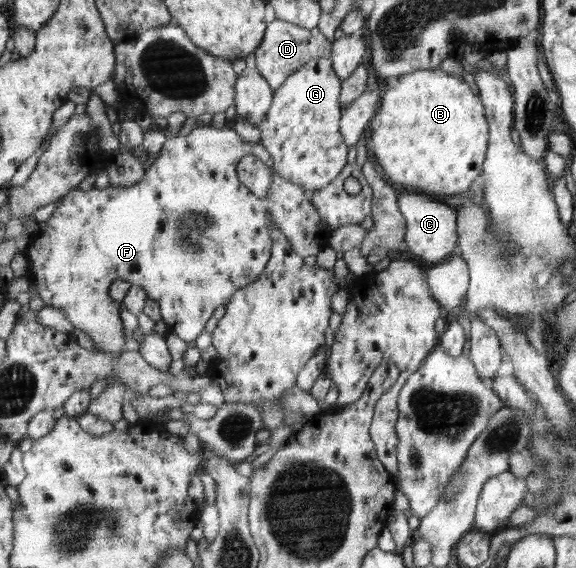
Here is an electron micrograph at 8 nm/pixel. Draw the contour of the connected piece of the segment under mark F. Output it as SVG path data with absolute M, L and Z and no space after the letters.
M196 124L194 129L187 136L173 136L164 144L163 150L156 160L147 168L144 180L140 181L132 188L122 188L116 186L108 186L105 189L92 189L91 191L82 191L79 187L67 193L59 202L58 207L53 211L50 220L45 222L43 230L35 235L32 243L28 245L25 256L28 261L28 274L33 278L37 291L41 299L48 306L62 309L66 312L68 320L74 324L76 328L84 331L93 341L94 348L100 351L113 351L114 353L123 353L127 348L126 339L124 339L124 323L120 319L120 304L114 301L110 295L110 288L116 280L129 281L130 283L142 286L146 293L154 301L161 305L162 320L168 323L170 333L175 333L186 342L196 341L200 334L206 329L206 323L212 319L214 311L220 305L230 303L232 296L242 288L254 283L263 271L269 265L269 261L273 255L273 235L271 227L275 225L293 245L293 250L302 257L310 257L310 255L318 255L318 251L322 251L324 247L329 246L332 229L323 220L318 213L316 206L313 204L313 192L304 190L301 186L292 184L282 178L278 171L274 169L274 193L270 193L267 197L258 197L256 194L242 184L238 174L238 164L244 156L264 155L266 163L274 163L274 158L270 155L269 150L261 142L250 143L244 141L244 137L240 133L236 133L227 127L218 129L218 127L204 126Z

